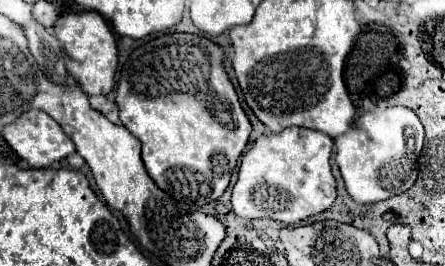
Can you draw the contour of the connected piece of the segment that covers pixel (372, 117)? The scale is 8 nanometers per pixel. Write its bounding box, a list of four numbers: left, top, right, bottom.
[334,106,424,204]

